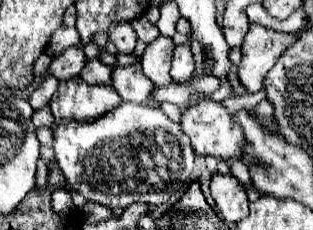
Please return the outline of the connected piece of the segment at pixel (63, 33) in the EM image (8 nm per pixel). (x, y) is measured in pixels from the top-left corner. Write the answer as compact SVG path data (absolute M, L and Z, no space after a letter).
M61 26L53 38L51 38L51 44L49 44L49 52L51 54L59 54L61 50L67 50L69 46L77 46L81 40L79 40L79 34L75 28L67 28L67 26Z

